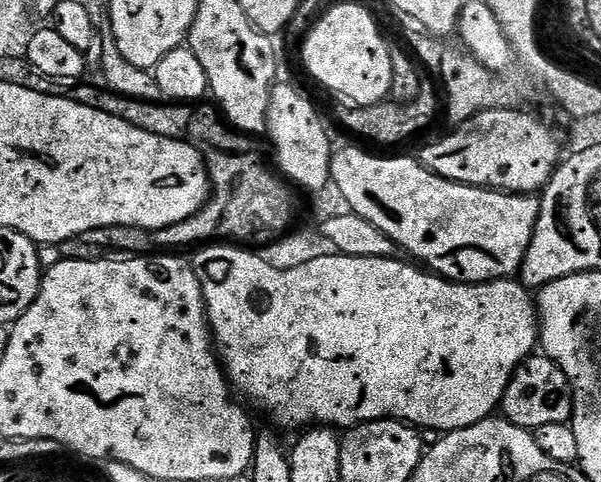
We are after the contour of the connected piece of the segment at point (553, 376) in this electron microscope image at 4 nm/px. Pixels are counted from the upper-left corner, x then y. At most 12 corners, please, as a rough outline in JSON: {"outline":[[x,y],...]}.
{"outline":[[527,356],[500,412],[527,430],[569,424],[574,395],[564,370]]}

